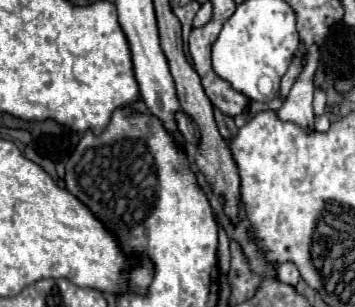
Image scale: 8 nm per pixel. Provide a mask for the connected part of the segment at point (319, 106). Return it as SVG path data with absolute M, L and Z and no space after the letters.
M314 89L314 113L322 115L326 111L326 103L328 103L328 95L322 89Z

